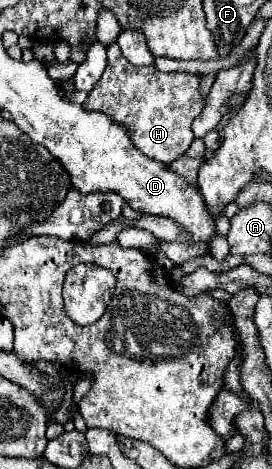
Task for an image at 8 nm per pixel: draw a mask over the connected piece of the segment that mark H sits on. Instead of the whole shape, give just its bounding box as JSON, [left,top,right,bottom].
[83,42,203,164]

